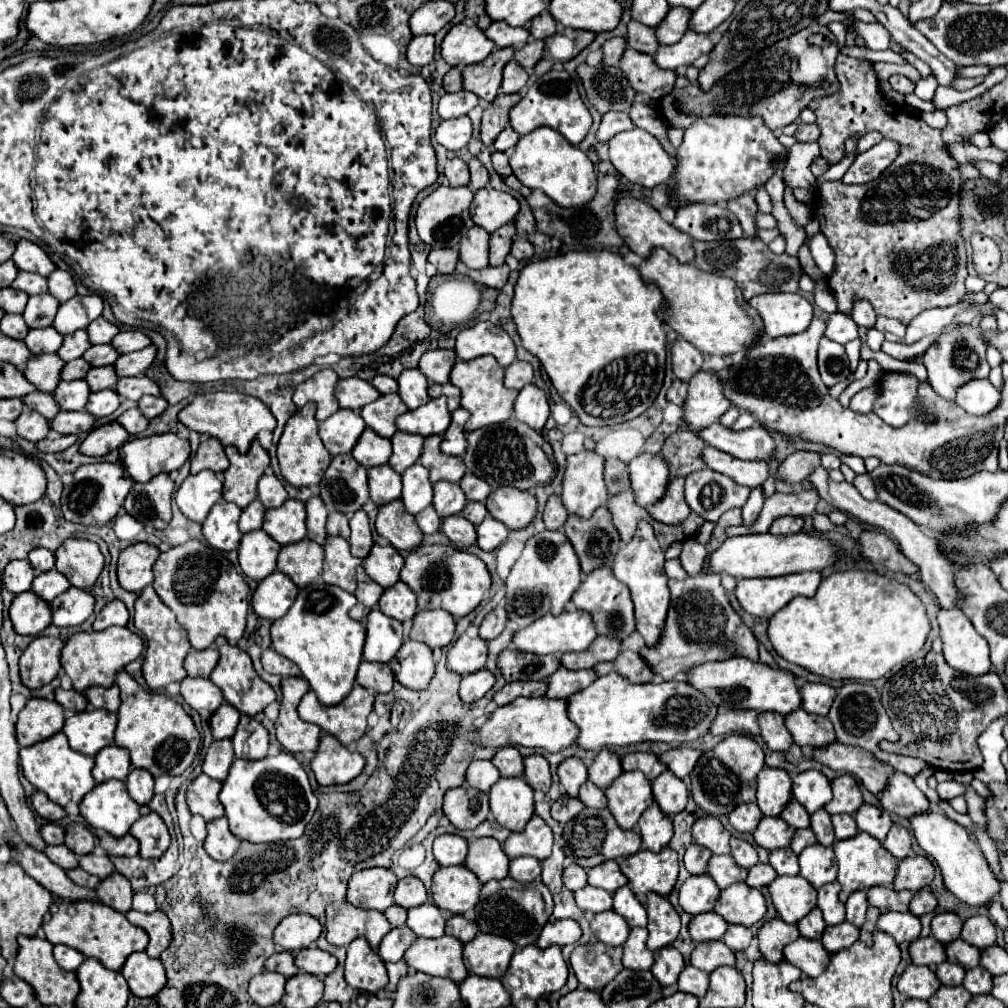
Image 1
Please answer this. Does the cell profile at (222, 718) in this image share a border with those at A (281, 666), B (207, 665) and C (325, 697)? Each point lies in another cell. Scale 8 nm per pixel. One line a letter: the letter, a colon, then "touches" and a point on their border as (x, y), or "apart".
A: apart
B: apart
C: apart

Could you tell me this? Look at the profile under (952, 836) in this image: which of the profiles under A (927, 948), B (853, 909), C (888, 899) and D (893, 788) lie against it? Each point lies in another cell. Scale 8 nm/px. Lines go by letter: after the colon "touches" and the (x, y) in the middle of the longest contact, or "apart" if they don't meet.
A: apart
B: apart
C: apart
D: touches (919, 812)

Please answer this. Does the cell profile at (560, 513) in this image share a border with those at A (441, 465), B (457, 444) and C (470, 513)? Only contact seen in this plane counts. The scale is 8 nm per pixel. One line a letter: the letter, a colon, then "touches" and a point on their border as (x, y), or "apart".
A: apart
B: apart
C: apart

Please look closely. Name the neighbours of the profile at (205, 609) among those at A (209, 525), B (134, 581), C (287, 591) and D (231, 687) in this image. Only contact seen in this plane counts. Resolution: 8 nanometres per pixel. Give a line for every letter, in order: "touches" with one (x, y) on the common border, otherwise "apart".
A: touches (212, 546)
B: touches (153, 567)
C: touches (249, 600)
D: touches (226, 639)

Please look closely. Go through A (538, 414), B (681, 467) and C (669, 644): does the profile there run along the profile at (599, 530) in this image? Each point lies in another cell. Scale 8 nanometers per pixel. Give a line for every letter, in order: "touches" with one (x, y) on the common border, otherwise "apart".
A: apart
B: apart
C: apart

